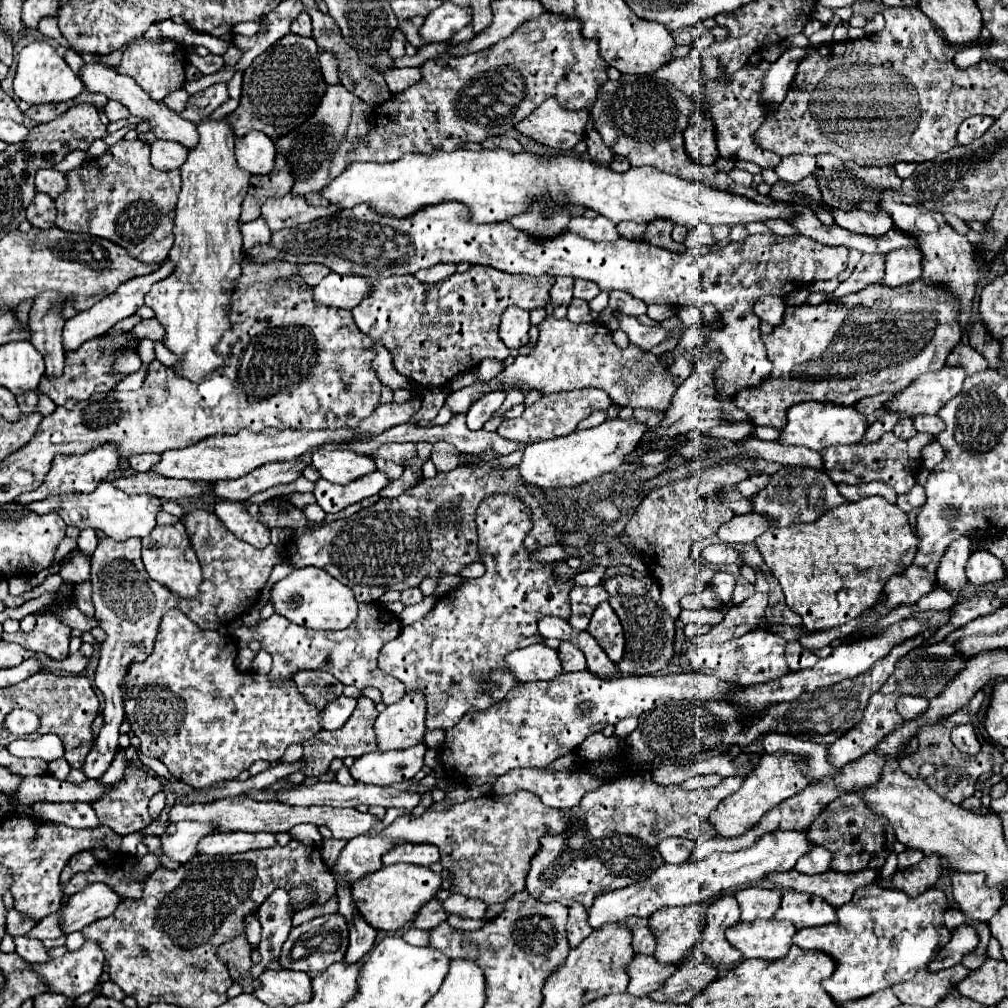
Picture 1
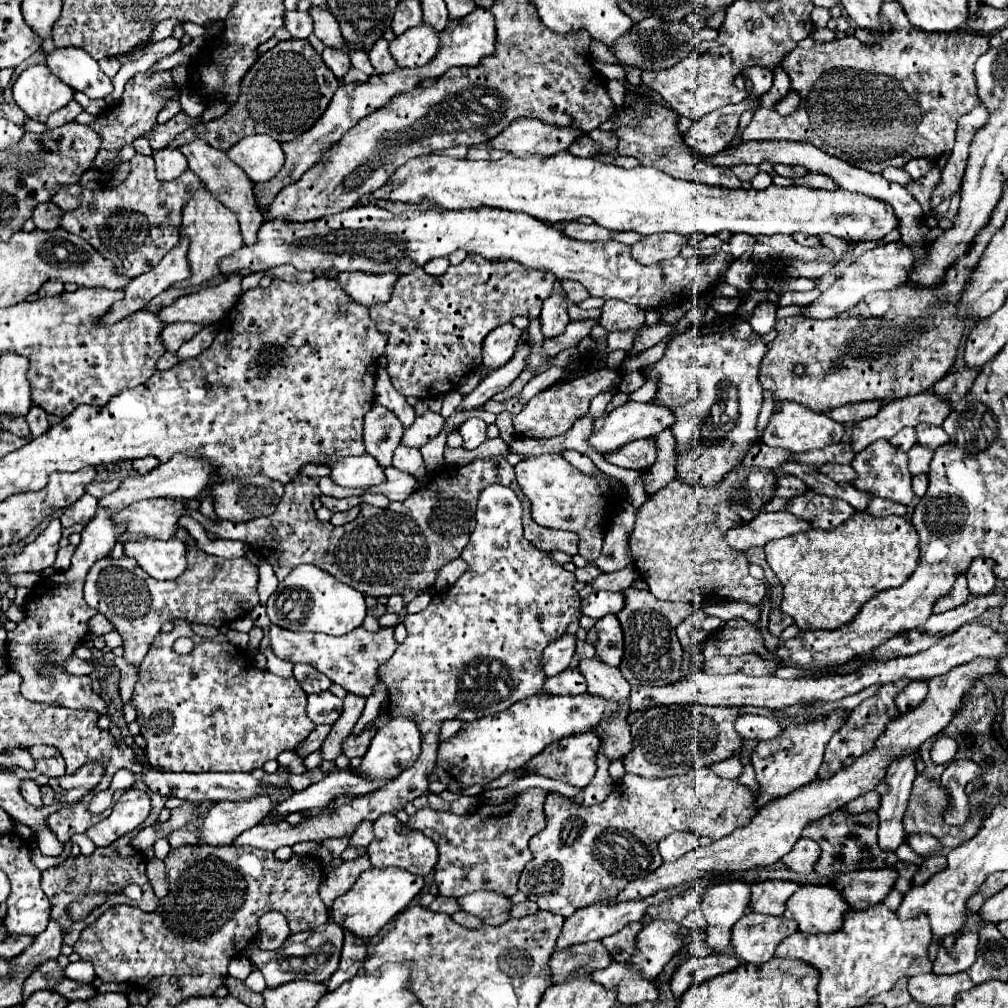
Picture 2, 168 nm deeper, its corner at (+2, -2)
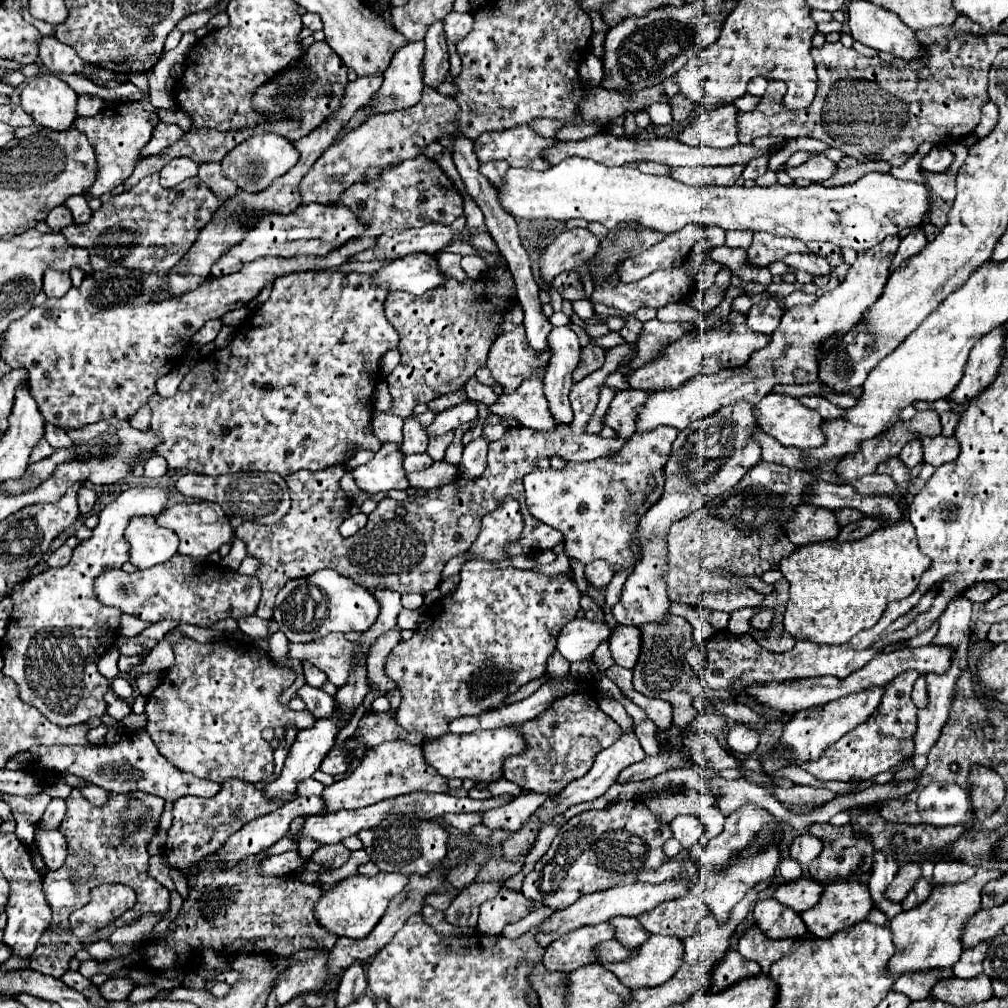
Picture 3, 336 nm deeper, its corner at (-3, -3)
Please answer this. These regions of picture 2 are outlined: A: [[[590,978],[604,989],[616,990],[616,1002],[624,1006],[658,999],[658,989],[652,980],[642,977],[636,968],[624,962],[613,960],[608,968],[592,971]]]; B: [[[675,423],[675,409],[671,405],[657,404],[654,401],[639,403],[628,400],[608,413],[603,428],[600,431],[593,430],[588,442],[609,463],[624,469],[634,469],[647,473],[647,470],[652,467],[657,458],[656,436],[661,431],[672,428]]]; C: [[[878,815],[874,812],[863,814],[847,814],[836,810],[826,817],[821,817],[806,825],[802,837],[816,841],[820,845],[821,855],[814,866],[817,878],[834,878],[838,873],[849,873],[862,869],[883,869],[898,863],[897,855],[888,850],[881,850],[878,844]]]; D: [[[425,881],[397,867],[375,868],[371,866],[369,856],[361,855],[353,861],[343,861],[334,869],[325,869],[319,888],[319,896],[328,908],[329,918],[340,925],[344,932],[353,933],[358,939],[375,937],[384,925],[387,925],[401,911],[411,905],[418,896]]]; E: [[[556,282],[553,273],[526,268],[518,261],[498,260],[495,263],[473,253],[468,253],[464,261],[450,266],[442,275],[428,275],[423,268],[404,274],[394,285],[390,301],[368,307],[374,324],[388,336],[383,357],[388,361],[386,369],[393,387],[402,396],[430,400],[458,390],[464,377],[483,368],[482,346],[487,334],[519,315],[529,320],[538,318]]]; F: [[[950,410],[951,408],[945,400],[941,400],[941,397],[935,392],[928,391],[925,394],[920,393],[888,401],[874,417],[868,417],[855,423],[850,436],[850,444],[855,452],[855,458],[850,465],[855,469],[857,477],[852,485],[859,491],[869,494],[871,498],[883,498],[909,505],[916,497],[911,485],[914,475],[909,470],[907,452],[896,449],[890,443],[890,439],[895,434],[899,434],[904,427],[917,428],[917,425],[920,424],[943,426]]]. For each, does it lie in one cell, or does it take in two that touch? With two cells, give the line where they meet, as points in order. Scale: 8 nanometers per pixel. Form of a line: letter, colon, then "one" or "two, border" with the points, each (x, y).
A: one
B: two, border (654, 439), (647, 437), (631, 440), (604, 456)
C: one
D: two, border (372, 867), (367, 868), (345, 892), (338, 896), (330, 904), (330, 908)
E: one
F: two, border (889, 441), (879, 439), (868, 444), (855, 454)

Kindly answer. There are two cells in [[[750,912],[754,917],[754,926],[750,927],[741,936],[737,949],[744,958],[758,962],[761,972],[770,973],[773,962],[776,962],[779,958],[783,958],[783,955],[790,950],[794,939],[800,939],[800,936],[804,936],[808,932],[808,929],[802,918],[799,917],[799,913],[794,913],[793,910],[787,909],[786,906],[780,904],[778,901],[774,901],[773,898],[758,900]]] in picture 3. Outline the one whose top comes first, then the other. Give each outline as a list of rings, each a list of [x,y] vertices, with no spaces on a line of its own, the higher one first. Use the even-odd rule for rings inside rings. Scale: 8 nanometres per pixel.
[[[773,898],[758,900],[750,912],[757,930],[772,940],[800,939],[808,932],[799,913],[787,909]]]
[[[755,926],[750,927],[739,940],[737,949],[740,955],[758,962],[764,973],[770,973],[773,962],[783,958],[790,950],[791,943],[794,943],[794,939],[772,940],[762,935]]]

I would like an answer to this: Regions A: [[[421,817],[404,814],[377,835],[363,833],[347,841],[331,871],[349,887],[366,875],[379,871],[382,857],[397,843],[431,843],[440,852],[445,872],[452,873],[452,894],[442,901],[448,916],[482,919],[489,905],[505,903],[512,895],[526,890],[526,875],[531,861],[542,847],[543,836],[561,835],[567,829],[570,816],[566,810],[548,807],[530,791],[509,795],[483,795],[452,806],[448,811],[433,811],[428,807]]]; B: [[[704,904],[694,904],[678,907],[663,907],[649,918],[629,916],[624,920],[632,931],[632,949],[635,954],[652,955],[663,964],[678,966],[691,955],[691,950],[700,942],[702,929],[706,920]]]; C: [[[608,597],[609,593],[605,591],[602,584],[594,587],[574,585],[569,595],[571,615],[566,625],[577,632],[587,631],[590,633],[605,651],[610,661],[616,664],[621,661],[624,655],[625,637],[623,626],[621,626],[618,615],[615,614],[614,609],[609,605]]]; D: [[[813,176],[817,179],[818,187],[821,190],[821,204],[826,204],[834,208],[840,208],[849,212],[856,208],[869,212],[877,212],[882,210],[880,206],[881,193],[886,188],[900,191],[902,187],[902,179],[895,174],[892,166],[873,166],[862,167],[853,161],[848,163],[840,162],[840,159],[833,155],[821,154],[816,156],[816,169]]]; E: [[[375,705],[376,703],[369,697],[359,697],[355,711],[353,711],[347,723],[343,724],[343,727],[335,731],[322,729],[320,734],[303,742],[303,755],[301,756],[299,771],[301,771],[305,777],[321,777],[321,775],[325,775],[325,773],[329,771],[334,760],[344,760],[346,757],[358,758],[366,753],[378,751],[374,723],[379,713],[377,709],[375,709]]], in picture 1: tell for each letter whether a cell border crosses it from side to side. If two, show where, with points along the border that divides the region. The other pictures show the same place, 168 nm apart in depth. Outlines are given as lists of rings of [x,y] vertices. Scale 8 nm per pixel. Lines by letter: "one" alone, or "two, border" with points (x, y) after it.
A: two, border (452, 893), (460, 892), (467, 896), (479, 898), (487, 906)
B: two, border (648, 918), (648, 927), (653, 932), (656, 940), (654, 955)
C: two, border (607, 602), (602, 601), (594, 609), (586, 630)
D: one
E: one

